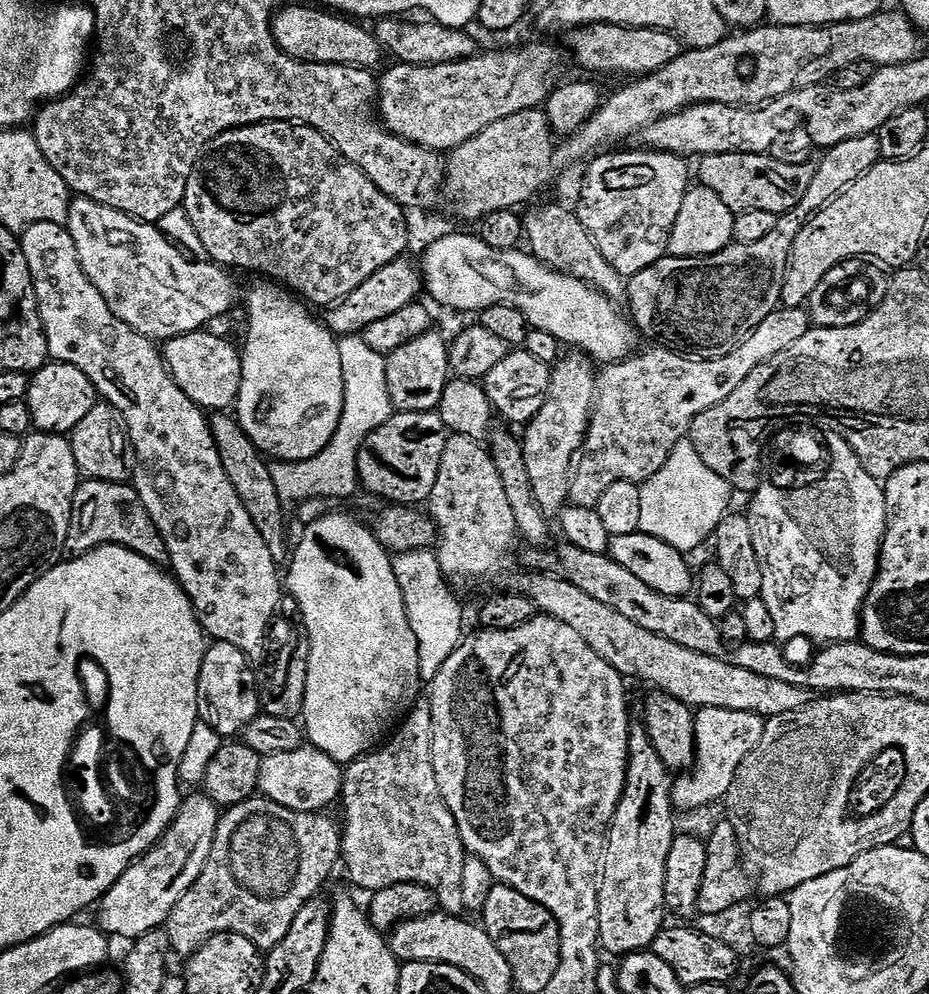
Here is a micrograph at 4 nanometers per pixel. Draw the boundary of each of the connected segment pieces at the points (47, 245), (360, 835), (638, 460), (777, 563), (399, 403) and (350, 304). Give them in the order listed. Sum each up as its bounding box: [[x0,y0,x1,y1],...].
[[20,222,282,661],[342,699,466,914],[568,306,811,508],[746,430,887,645],[386,330,450,412],[326,258,422,338]]

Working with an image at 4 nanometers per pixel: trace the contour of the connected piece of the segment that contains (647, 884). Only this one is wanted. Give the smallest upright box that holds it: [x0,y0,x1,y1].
[598,727,678,958]

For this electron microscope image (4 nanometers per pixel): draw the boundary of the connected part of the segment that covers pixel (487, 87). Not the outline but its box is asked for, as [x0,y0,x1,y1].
[378,44,566,154]

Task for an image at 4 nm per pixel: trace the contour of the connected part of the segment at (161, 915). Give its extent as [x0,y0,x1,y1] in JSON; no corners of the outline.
[98,795,222,942]

